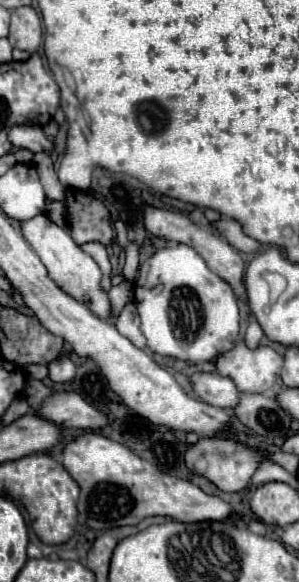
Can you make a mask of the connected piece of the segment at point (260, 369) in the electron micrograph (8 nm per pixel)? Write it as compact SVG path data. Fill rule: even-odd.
M244 339L236 341L236 347L222 353L216 359L216 371L230 377L238 391L266 393L274 385L282 369L282 355L272 347L260 345L250 349Z

